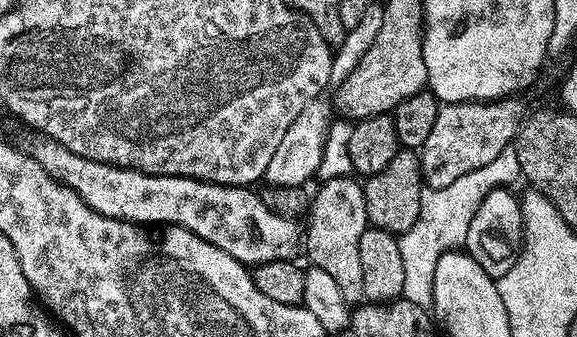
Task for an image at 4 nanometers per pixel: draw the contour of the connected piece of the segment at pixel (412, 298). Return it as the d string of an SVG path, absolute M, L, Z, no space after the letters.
M514 146L501 149L489 165L465 173L444 187L428 190L423 196L419 219L409 230L398 236L401 262L405 265L405 289L403 295L410 303L427 305L433 297L433 279L437 263L446 251L459 249L467 242L469 225L485 197L497 187L507 187L520 178L519 162Z

